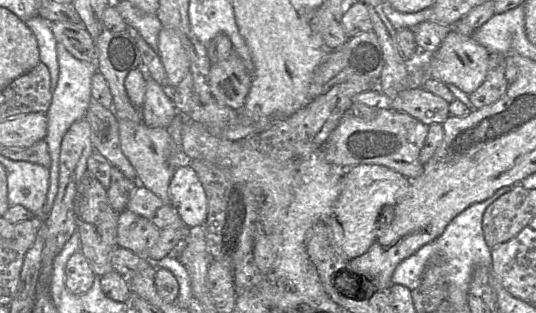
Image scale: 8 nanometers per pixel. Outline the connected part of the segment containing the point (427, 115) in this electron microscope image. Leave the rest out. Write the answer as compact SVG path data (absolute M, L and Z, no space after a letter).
M422 87L404 89L390 101L389 106L393 110L407 113L427 126L442 125L450 116L449 103Z

